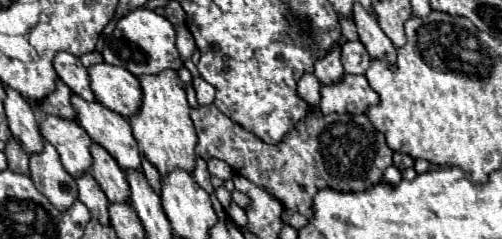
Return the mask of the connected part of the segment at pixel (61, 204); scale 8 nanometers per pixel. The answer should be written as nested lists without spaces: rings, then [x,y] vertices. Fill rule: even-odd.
[[[44,142],[44,150],[30,154],[30,178],[38,192],[42,192],[58,210],[66,210],[76,198],[76,180],[62,168],[56,148]]]

